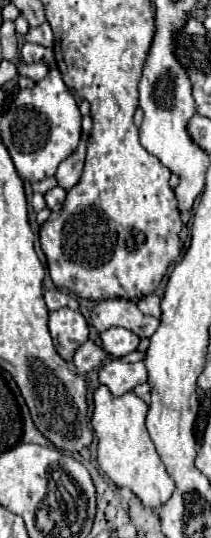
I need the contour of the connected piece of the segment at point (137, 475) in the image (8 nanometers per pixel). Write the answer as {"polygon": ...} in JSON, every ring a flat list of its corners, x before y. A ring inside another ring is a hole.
{"polygon":[[103,386,95,390,93,400,95,400,95,410,93,410,91,424,99,438,99,446,97,446,99,468,111,478,115,486,129,488,143,502,147,510,159,510,175,492,175,482,167,474,145,428,145,416,149,406,133,392,115,398]]}

